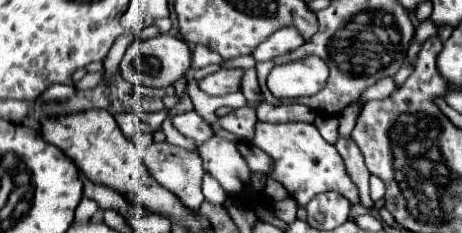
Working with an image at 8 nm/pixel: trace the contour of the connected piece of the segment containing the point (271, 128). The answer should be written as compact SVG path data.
M257 121L255 125L255 139L253 143L269 153L275 161L275 169L271 173L273 179L285 185L289 195L297 199L301 207L307 207L307 203L323 193L323 191L337 191L343 197L347 197L353 205L359 203L359 193L357 185L353 185L345 163L341 161L341 155L337 153L335 145L327 143L317 131L313 123L263 123Z

